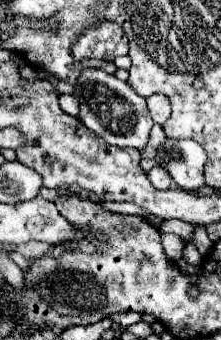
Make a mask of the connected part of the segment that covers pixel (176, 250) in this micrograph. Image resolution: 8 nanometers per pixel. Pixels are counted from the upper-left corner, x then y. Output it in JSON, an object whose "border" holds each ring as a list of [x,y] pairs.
{"border":[[[162,235],[162,241],[164,241],[164,245],[168,245],[168,259],[172,259],[172,261],[182,259],[182,251],[184,251],[186,243],[190,243],[178,235]]]}

